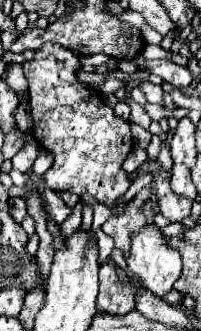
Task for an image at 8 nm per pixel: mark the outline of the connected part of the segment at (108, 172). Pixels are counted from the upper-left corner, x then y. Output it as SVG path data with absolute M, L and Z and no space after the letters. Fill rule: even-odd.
M42 45L40 51L36 51L34 59L24 61L22 67L24 67L24 77L28 79L30 113L34 119L32 137L40 141L40 145L52 151L54 155L54 163L50 171L44 175L48 187L56 193L62 191L70 191L76 195L88 193L102 205L114 205L116 199L120 199L130 187L130 179L122 171L122 161L128 157L128 153L134 147L134 139L130 135L130 123L116 117L114 109L108 107L94 89L84 87L78 81L76 73L80 69L80 59L76 53L64 49L62 45Z

